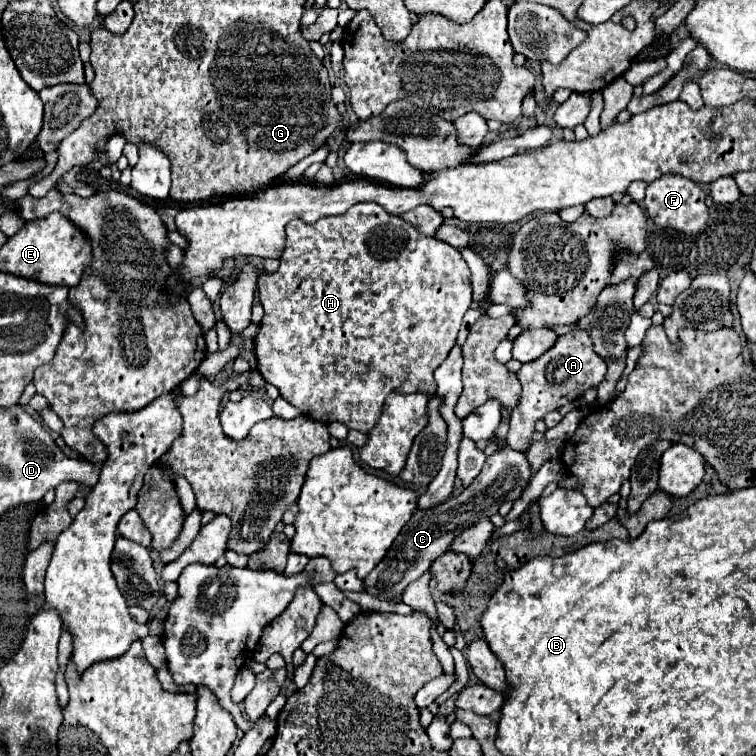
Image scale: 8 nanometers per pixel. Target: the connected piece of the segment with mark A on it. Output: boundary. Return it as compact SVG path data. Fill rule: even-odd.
M570 330L562 334L546 354L542 354L532 362L522 364L522 368L516 374L522 384L522 396L510 418L510 430L506 442L510 448L524 452L530 446L528 442L534 434L536 420L544 418L548 412L558 410L568 402L574 402L588 388L598 386L606 376L606 362L592 350L592 338L588 336L588 332Z

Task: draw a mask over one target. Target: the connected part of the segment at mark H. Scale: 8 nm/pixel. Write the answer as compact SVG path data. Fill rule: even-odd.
M372 202L356 204L346 214L324 216L312 224L304 224L302 220L292 220L286 226L286 248L280 258L280 268L272 274L262 272L258 276L258 294L264 306L264 322L260 322L258 334L254 338L258 372L266 382L274 384L280 390L280 396L292 406L296 406L304 416L312 416L312 420L320 420L322 424L342 422L350 430L368 434L376 426L384 400L390 394L402 394L402 396L424 394L428 398L436 394L436 382L432 374L438 368L438 364L446 360L452 344L456 342L458 330L462 326L462 316L472 304L470 276L472 276L470 268L456 248L452 248L450 244L444 244L442 240L436 240L434 236L420 234L410 222L404 222L400 216L392 216L384 212L384 208Z

